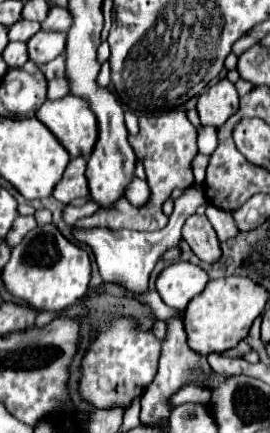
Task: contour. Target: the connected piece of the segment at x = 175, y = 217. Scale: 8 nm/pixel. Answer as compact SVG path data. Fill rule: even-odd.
M194 187L186 189L182 197L174 201L174 213L170 215L170 223L156 231L156 233L136 233L136 231L110 231L110 229L90 229L90 231L78 231L74 229L74 235L78 241L86 243L92 247L96 255L96 263L100 267L100 275L106 283L118 285L124 291L132 295L144 295L148 291L148 279L150 273L162 255L162 251L174 247L182 239L182 227L190 215L194 215L198 205L204 205L206 197L204 191L196 191Z

